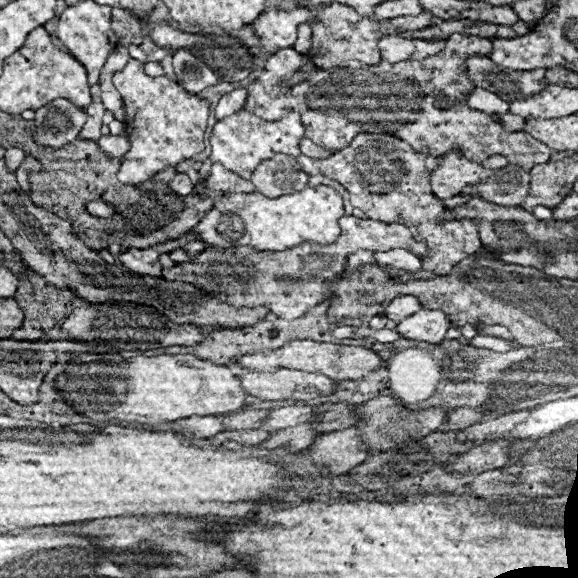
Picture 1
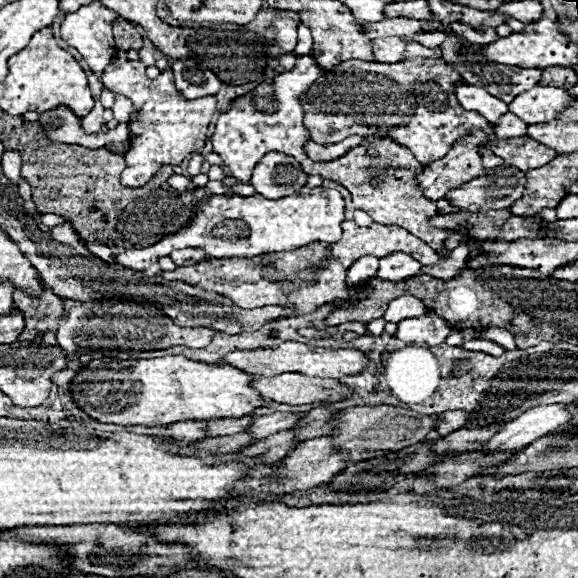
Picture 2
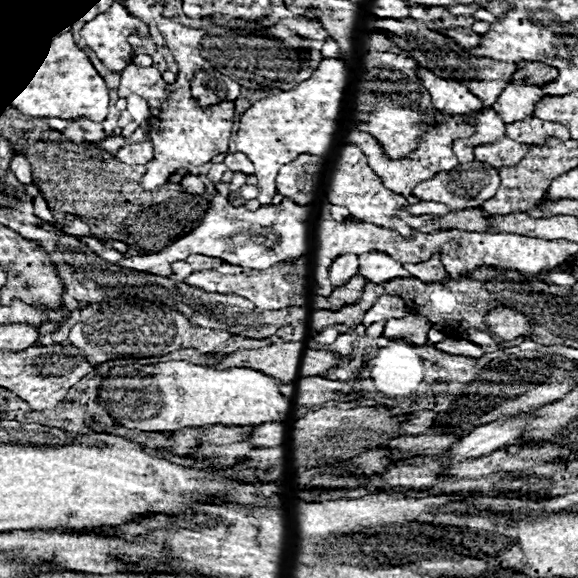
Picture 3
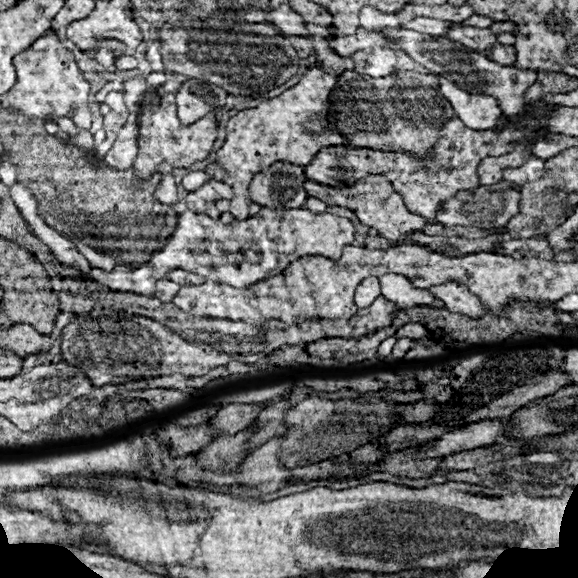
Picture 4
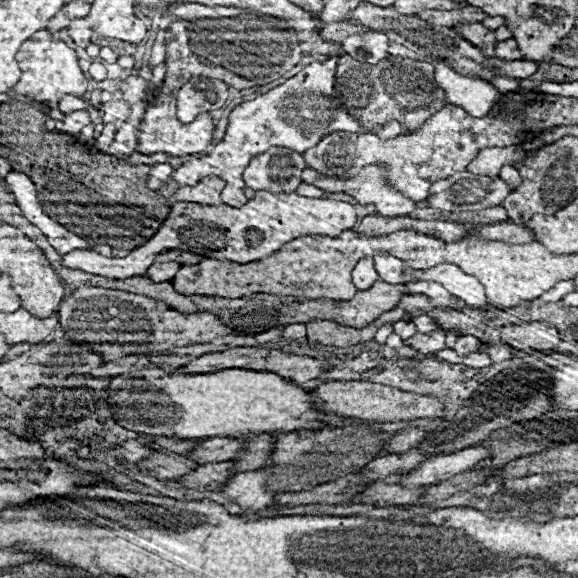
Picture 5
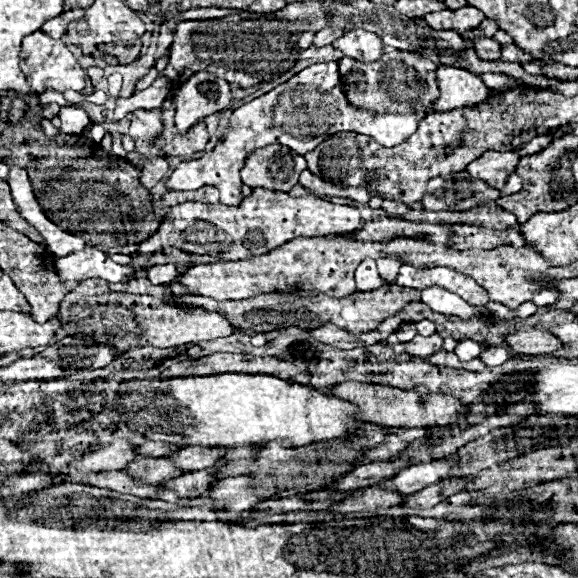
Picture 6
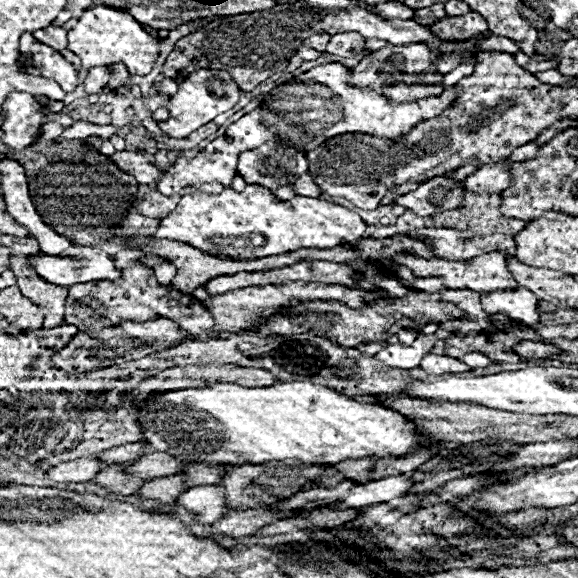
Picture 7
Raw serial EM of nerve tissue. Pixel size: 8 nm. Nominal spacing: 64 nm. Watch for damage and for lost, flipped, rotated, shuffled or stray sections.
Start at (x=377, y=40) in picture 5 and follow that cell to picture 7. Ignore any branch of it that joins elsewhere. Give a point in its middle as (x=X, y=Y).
(x=346, y=44)

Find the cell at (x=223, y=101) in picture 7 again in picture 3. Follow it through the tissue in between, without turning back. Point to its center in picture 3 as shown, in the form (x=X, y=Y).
(x=208, y=88)

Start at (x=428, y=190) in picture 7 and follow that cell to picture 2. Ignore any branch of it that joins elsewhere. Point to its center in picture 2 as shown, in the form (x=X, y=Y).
(x=499, y=188)

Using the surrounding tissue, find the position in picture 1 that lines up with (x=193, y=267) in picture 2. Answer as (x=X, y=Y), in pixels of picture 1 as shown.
(x=193, y=267)

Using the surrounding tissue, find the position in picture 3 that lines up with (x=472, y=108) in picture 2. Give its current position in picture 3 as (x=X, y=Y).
(x=447, y=103)

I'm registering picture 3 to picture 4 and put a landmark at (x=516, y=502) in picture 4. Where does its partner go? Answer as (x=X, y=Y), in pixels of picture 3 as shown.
(x=504, y=515)

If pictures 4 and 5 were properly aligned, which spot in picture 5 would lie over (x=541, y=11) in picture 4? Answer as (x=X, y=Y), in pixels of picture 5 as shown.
(x=540, y=5)

